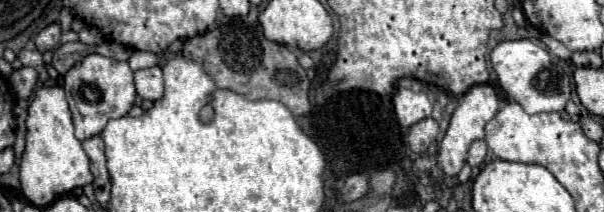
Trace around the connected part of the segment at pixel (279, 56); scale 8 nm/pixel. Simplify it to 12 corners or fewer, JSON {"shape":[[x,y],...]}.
{"shape":[[243,18],[187,40],[217,88],[311,110],[297,56]]}

